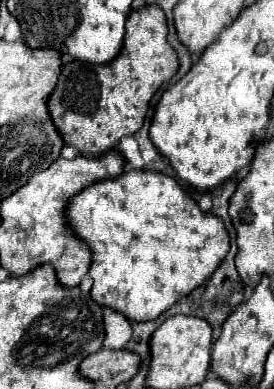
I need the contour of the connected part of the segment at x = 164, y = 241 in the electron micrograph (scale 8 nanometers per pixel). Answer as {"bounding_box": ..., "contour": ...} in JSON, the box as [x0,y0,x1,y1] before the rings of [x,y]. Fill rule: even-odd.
{"bounding_box":[67,170,229,322],"contour":[[[127,170],[117,178],[87,186],[71,198],[67,220],[93,254],[91,298],[101,306],[121,312],[133,322],[159,318],[177,300],[205,284],[229,252],[229,232],[223,220],[211,212],[203,212],[197,202],[183,192],[175,178],[153,170]]]}

